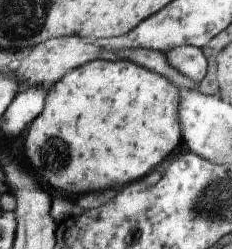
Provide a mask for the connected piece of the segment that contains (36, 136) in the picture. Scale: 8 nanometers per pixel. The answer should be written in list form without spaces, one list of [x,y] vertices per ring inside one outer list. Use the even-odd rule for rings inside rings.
[[[92,59],[87,64],[83,64],[81,67],[65,74],[64,78],[55,83],[48,91],[43,111],[31,122],[29,133],[27,133],[27,138],[25,139],[25,149],[27,149],[29,163],[34,167],[37,175],[43,177],[43,181],[39,179],[39,182],[43,183],[43,185],[49,185],[55,193],[64,197],[77,199],[81,193],[101,191],[101,189],[115,190],[115,187],[125,187],[125,183],[128,185],[135,179],[141,179],[155,165],[159,165],[163,159],[167,159],[173,153],[173,149],[181,143],[181,130],[183,128],[179,127],[179,107],[179,89],[175,87],[172,80],[167,79],[164,75],[149,71],[131,60]]]

